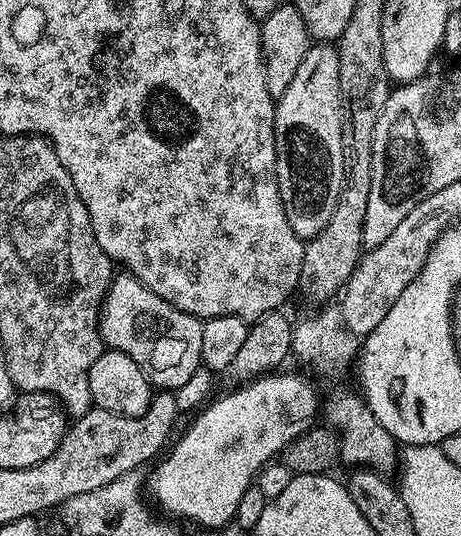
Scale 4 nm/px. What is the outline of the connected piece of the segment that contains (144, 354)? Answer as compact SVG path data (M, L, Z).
M122 274L123 276L116 275L112 279L109 290L107 291L107 297L103 299L103 306L99 314L99 335L103 337L104 345L108 349L118 350L129 354L129 358L133 358L133 362L137 362L137 366L141 366L141 370L146 374L148 380L152 385L159 390L180 390L195 376L195 371L200 371L201 368L201 330L203 329L203 321L198 316L189 314L188 312L182 312L174 308L169 302L165 302L165 298L161 298L157 294L153 294L153 290L149 290L141 281L130 274Z

